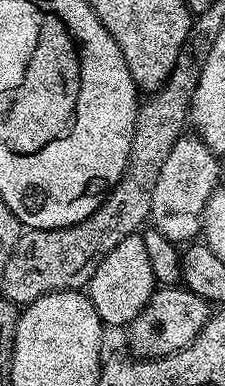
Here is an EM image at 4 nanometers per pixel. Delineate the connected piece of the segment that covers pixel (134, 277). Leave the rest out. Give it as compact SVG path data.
M136 234L117 242L117 246L113 246L113 250L109 250L105 258L101 258L101 266L97 266L85 292L91 297L104 325L126 326L131 324L133 318L145 307L156 287L157 281L153 274L153 266L149 266L149 253L145 251L145 242L142 235Z

